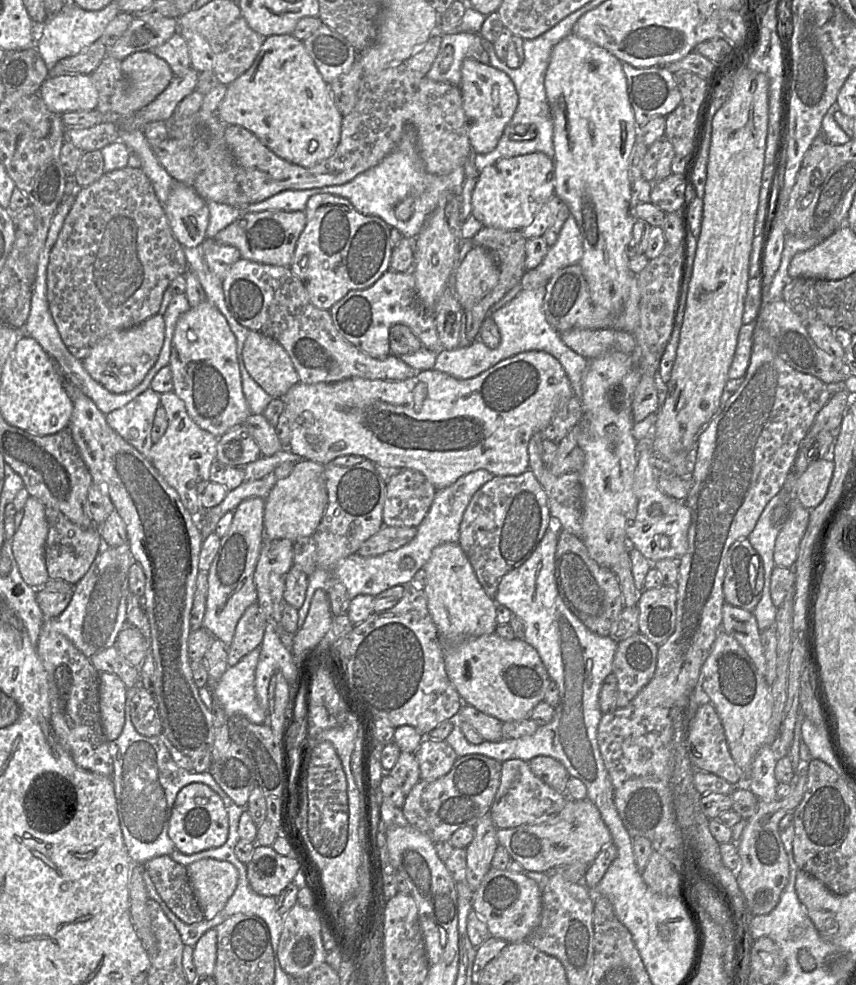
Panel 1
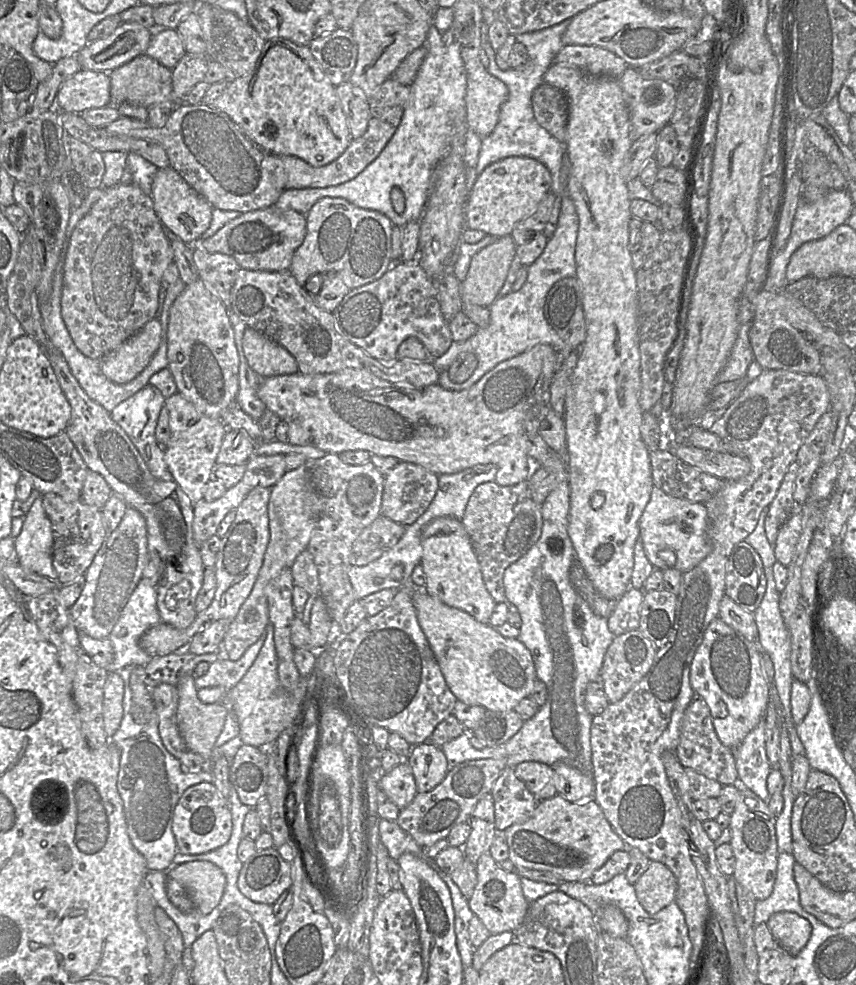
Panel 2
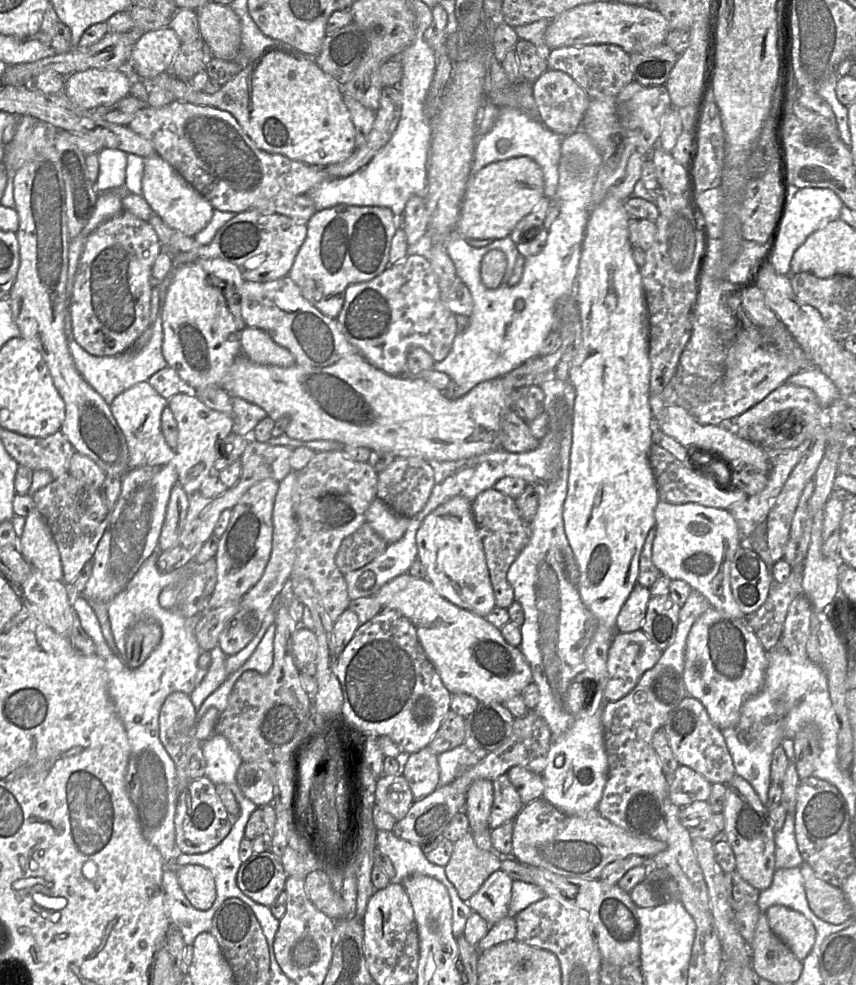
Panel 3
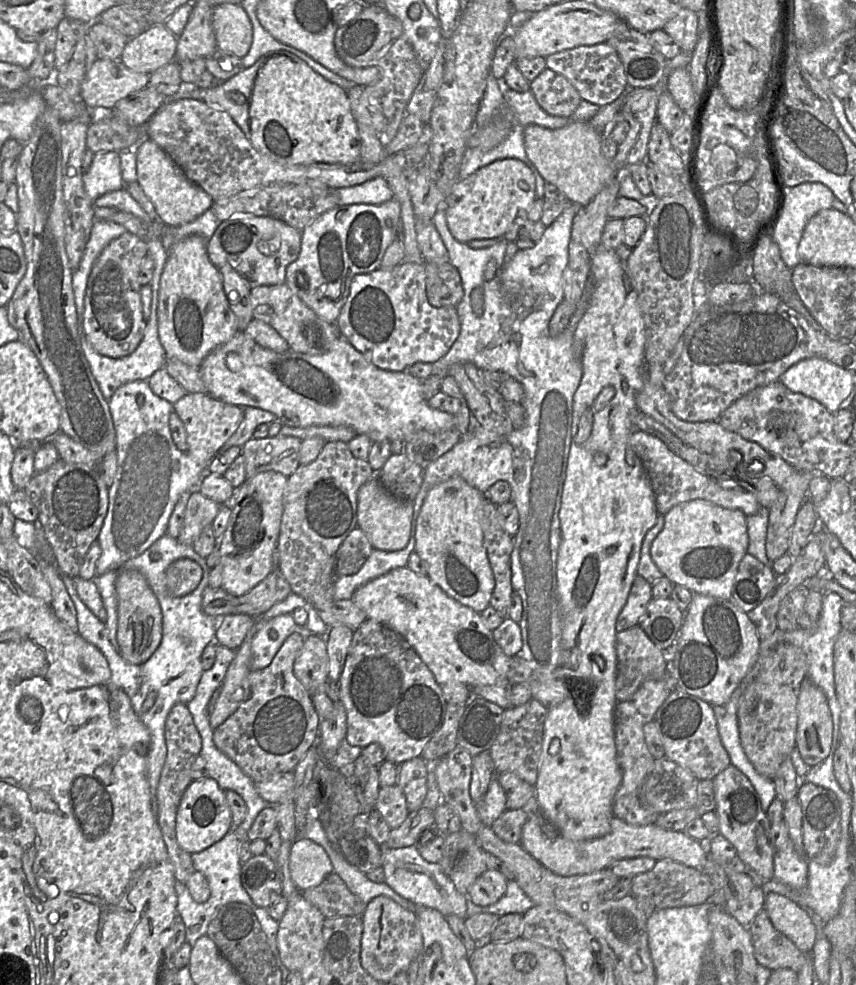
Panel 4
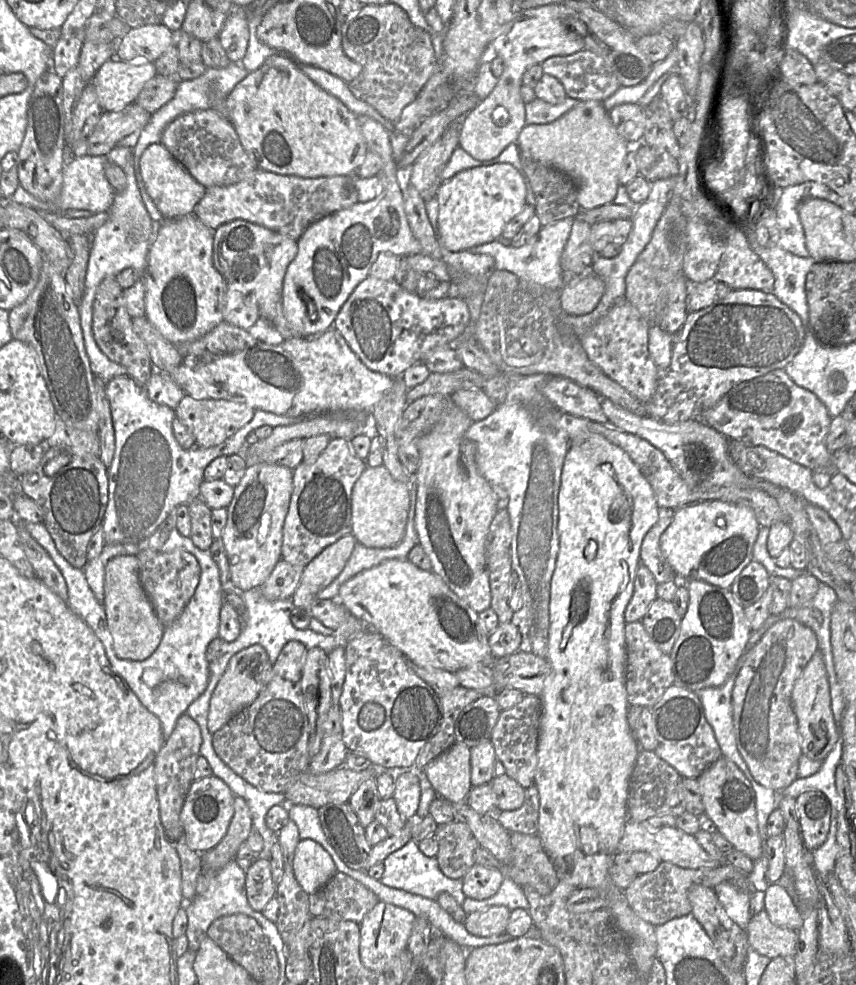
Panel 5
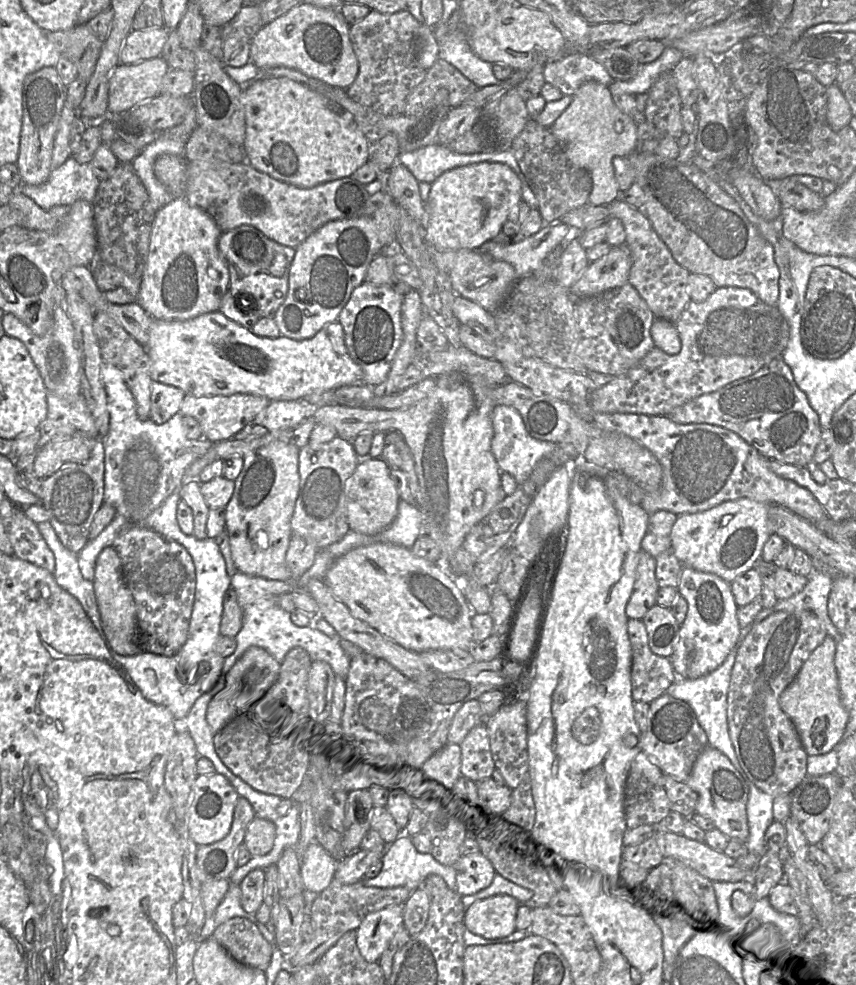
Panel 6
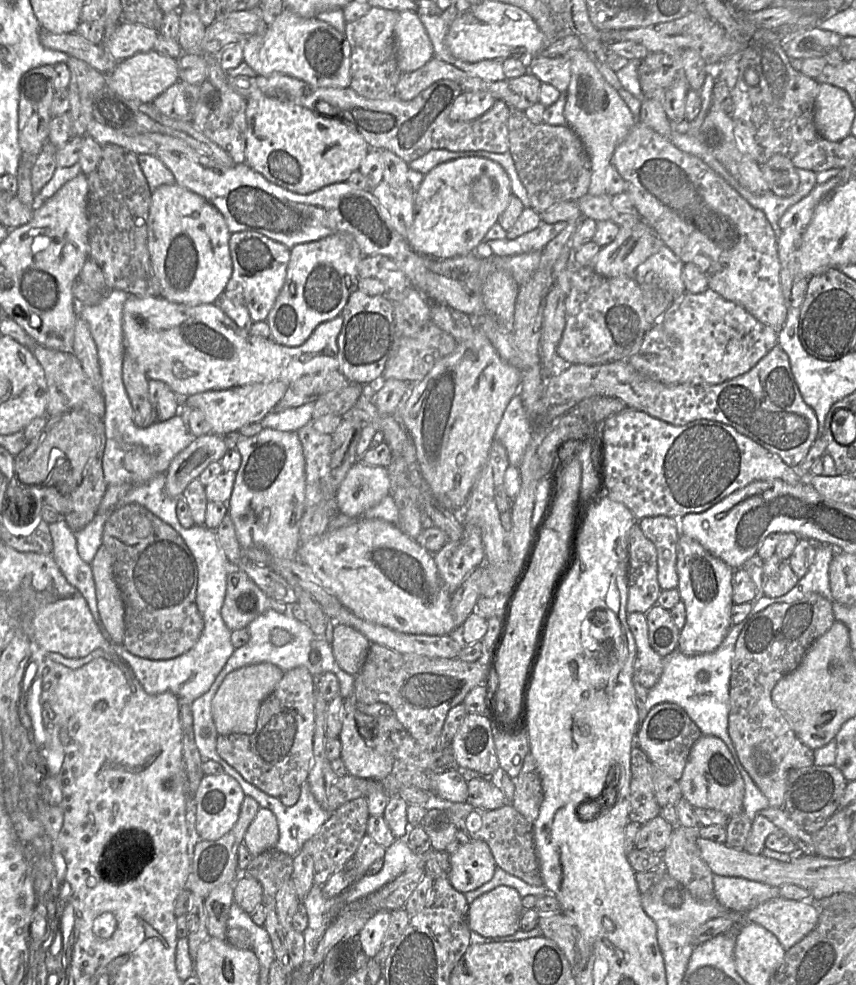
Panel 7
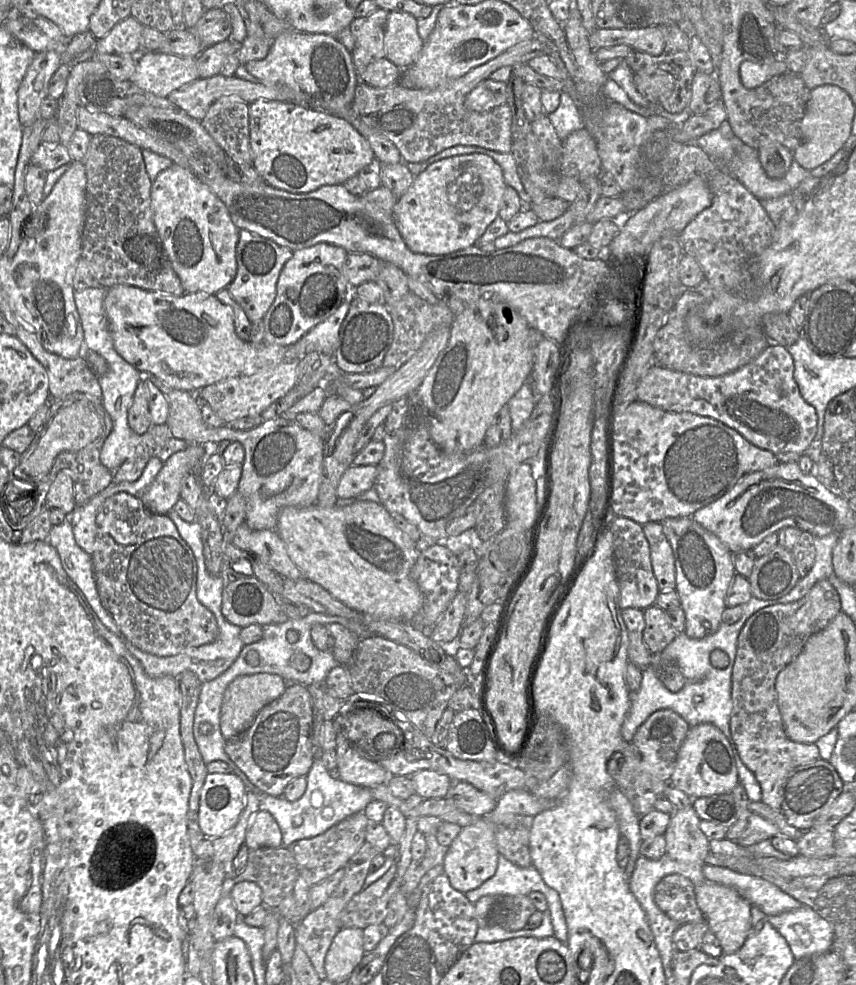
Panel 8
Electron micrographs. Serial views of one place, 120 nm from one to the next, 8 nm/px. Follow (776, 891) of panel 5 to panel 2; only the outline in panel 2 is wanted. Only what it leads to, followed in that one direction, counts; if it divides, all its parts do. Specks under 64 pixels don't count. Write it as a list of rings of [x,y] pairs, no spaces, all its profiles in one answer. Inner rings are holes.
[[[776,912],[766,924],[775,940],[792,956],[804,948],[811,936],[810,922],[794,912]]]

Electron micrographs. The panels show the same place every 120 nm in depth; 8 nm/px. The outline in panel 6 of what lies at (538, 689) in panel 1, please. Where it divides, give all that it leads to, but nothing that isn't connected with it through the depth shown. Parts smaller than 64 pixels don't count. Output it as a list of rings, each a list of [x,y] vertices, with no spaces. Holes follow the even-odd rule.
[[[375,543],[354,548],[337,558],[332,563],[325,574],[324,582],[330,588],[334,596],[349,608],[351,614],[355,618],[364,621],[365,623],[379,631],[381,634],[392,639],[407,650],[421,653],[427,650],[441,650],[452,648],[470,649],[471,646],[474,644],[472,630],[472,617],[474,612],[464,595],[459,581],[457,581],[451,574],[449,574],[449,572],[445,568],[443,568],[442,565],[432,563],[423,558],[415,556],[411,552],[410,548],[406,548],[393,543]]]

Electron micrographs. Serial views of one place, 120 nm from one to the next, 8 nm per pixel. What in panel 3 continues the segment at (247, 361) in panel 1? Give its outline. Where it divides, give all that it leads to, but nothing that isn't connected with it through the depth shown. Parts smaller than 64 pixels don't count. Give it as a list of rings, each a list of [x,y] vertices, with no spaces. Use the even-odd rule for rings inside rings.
[[[246,326],[240,335],[242,354],[259,365],[291,367],[295,365],[293,354],[286,348],[278,345],[265,331]]]

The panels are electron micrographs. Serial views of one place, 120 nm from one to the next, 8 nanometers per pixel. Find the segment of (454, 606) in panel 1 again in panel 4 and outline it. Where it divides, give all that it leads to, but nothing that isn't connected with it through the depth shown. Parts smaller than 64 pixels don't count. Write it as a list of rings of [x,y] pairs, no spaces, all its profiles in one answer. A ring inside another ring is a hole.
[[[451,477],[426,495],[416,522],[415,552],[427,564],[427,576],[447,595],[481,613],[490,605],[495,578],[482,529],[486,494],[461,477]]]

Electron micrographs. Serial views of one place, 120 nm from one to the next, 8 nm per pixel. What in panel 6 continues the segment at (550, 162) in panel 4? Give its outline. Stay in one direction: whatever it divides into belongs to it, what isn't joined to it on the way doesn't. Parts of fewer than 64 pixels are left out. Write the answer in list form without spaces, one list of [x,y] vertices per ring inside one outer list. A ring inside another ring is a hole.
[[[595,81],[583,83],[572,96],[572,102],[562,114],[549,126],[552,134],[563,146],[568,161],[579,168],[589,172],[592,180],[592,187],[587,200],[588,204],[594,206],[608,205],[617,199],[620,192],[615,178],[613,159],[616,156],[627,157],[636,150],[637,124],[635,120],[623,113],[613,102],[609,87]]]

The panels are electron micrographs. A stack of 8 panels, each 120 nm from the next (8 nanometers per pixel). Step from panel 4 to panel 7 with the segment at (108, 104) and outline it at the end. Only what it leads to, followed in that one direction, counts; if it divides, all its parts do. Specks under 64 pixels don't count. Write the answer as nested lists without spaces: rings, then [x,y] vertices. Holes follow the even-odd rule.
[[[151,50],[117,62],[113,71],[106,76],[108,76],[108,86],[120,96],[126,99],[138,100],[142,103],[151,103],[170,86],[179,81],[178,60]]]

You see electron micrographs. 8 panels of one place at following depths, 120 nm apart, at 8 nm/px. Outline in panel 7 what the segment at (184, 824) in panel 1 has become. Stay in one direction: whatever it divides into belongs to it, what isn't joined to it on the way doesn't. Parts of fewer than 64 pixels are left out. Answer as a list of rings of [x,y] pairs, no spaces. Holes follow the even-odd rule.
[[[204,774],[194,797],[199,837],[217,840],[229,832],[239,817],[245,795],[229,774]]]

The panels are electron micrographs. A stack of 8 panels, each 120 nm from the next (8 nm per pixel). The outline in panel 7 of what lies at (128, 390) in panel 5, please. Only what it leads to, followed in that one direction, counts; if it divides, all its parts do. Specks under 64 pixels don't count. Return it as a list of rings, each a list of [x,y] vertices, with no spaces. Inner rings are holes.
[[[112,289],[97,305],[78,306],[78,317],[87,322],[96,344],[102,376],[101,391],[105,400],[103,421],[106,436],[102,467],[108,485],[121,483],[140,485],[157,474],[166,473],[173,458],[194,439],[181,413],[167,421],[154,422],[146,428],[140,428],[134,423],[134,411],[123,383],[122,373],[125,355],[122,314],[128,295],[122,290]],[[306,403],[299,407],[281,411],[271,411],[261,421],[263,428],[284,432],[298,432],[304,425],[311,423],[315,403]]]

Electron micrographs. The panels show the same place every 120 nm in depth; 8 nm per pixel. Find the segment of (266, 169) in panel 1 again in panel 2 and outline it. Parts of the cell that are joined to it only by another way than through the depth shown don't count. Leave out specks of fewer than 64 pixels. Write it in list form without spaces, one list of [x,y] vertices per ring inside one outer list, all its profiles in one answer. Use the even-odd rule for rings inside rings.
[[[389,77],[368,99],[370,119],[366,132],[353,139],[340,157],[325,166],[314,167],[296,156],[278,155],[287,173],[285,189],[326,188],[355,178],[380,155],[391,140],[400,125],[409,97],[410,86],[402,85]]]

